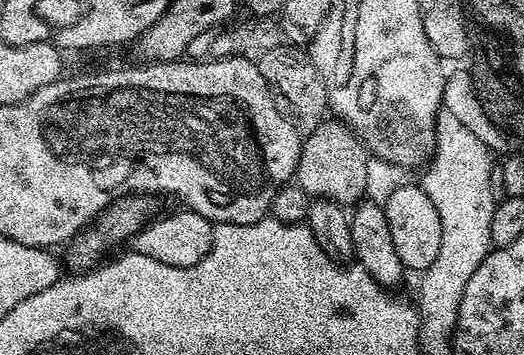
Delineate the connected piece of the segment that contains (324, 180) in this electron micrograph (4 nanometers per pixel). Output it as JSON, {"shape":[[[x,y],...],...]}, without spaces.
{"shape":[[[326,119],[317,129],[303,138],[294,181],[302,191],[308,193],[309,198],[336,201],[339,205],[352,207],[367,194],[364,192],[368,189],[368,161],[370,162],[368,150],[357,140],[352,130],[341,121]]]}

